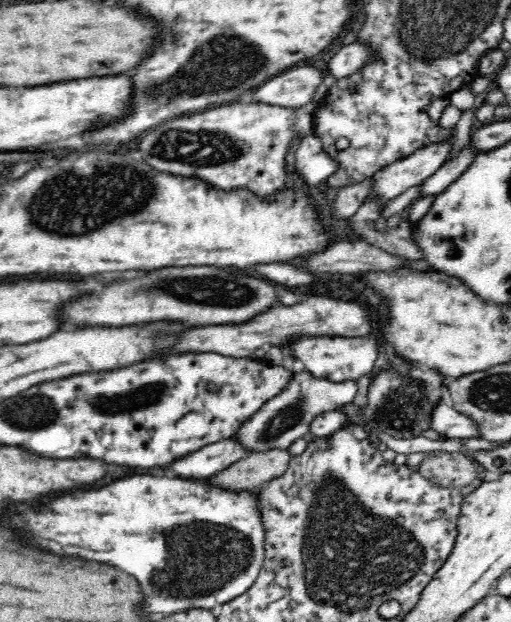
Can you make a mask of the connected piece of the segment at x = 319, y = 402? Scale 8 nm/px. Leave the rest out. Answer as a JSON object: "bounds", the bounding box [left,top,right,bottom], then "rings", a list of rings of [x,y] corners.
{"bounds":[236,370,357,454],"rings":[[[307,370],[297,373],[289,380],[289,385],[275,397],[267,400],[257,413],[253,414],[236,433],[236,438],[246,447],[249,454],[267,451],[267,449],[288,449],[288,447],[309,433],[310,425],[315,416],[352,403],[357,395],[357,382],[332,382],[316,378]]]}

